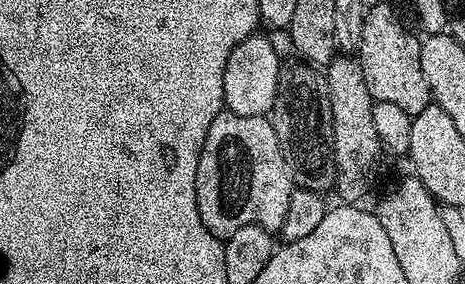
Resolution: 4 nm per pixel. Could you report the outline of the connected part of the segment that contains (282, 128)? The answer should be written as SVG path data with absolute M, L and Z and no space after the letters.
M291 60L287 61L281 67L279 72L279 84L276 88L275 104L273 110L268 115L272 128L276 132L276 140L280 140L280 148L286 157L286 163L290 169L290 175L294 177L294 185L300 190L311 190L320 195L325 195L326 190L333 191L338 181L338 169L334 163L334 137L332 136L332 100L328 96L328 84L326 83L325 73L321 69L315 68L305 60Z

